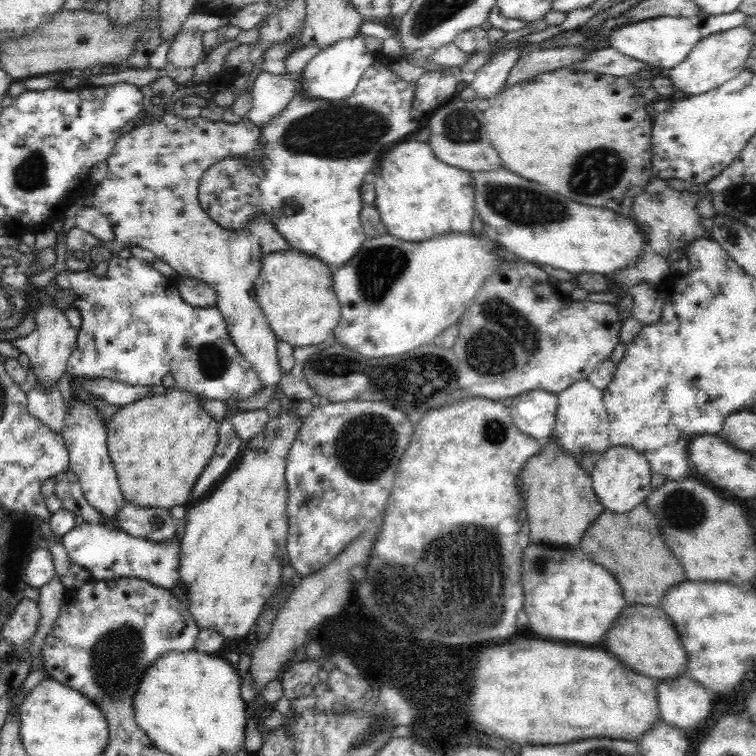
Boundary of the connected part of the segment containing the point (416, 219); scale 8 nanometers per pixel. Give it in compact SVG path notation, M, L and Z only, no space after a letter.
M427 141L404 142L398 146L388 146L394 148L390 154L386 154L380 162L380 176L374 176L376 179L375 187L375 207L379 212L382 222L387 228L387 233L395 236L403 242L418 243L424 240L430 240L438 235L450 234L450 232L459 232L459 234L471 233L472 220L476 214L474 208L474 191L471 188L471 172L459 167L448 166L444 162L438 162L432 154L431 146Z

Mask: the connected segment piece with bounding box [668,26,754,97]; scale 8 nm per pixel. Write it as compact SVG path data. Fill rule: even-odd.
M744 26L701 38L692 48L689 56L686 56L686 59L682 60L678 66L670 69L668 78L674 88L686 94L686 97L704 94L744 71L747 56L753 46L754 35Z

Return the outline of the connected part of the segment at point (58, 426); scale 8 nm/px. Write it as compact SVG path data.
M36 385L34 390L27 395L27 409L30 417L36 418L52 432L61 435L67 413L58 386L48 391Z

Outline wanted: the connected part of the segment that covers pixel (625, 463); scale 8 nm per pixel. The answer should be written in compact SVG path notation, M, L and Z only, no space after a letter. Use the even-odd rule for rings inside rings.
M610 446L602 452L594 470L591 472L593 488L598 503L613 514L630 512L637 504L644 503L647 496L653 492L650 485L652 478L647 460L633 448Z

